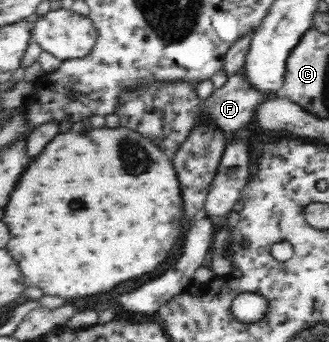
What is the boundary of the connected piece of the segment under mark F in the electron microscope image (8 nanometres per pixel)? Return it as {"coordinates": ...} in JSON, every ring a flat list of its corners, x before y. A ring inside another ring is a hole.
{"coordinates":[[241,69,229,76,222,87,215,88,207,99,202,100,197,105,195,125,205,124,205,126,213,126,213,128,221,130,225,137,233,137,239,130,251,124,253,109,257,109,257,105,266,97,270,96,255,90,255,87,247,82,247,78,243,76,243,69]]}

